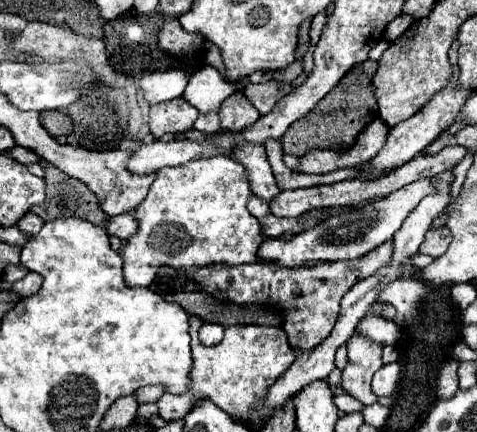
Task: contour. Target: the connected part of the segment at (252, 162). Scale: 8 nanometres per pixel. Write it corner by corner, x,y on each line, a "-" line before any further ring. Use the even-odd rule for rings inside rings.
239,143
239,145
235,145
235,149
231,149
231,157
247,169
247,179
251,183
251,191
257,197
271,201
279,193
271,165
267,161
265,145

